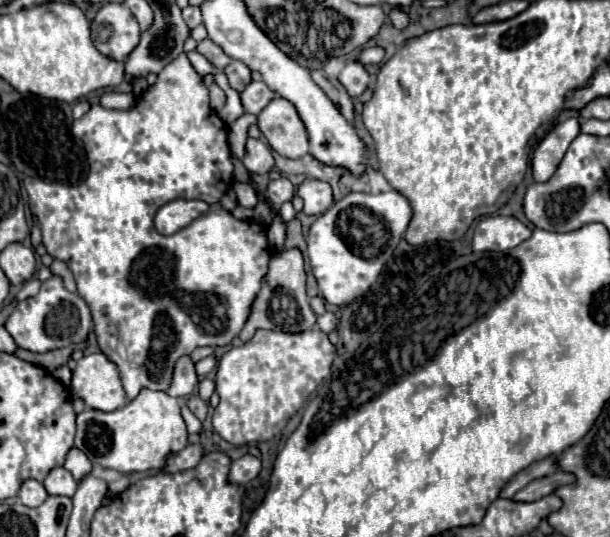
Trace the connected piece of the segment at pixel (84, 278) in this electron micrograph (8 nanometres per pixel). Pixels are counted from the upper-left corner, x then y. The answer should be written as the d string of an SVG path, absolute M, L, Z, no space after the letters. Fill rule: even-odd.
M180 54L180 58L176 58L176 62L170 62L160 74L156 84L152 84L142 98L138 100L138 104L134 104L128 110L106 110L100 104L94 104L80 120L74 122L72 132L78 138L84 138L88 134L88 162L90 162L90 170L86 180L80 186L62 186L62 184L52 184L52 182L44 182L38 178L26 178L24 186L28 190L30 196L30 210L36 214L40 228L42 228L42 242L48 250L48 254L52 258L60 258L64 260L70 270L74 272L76 284L78 284L78 294L88 302L90 310L92 310L92 318L94 318L94 332L96 332L96 340L100 350L112 360L116 362L116 366L120 368L120 378L124 384L124 390L128 394L128 400L136 398L136 394L140 392L140 388L150 388L150 390L168 390L170 380L172 380L172 366L176 362L176 358L190 354L194 348L198 346L226 346L232 342L234 336L238 336L238 332L242 330L246 318L248 318L248 310L252 304L252 298L256 298L258 290L260 290L260 282L264 278L264 270L268 270L268 258L272 256L272 248L268 246L266 240L266 232L258 222L246 222L246 220L236 220L230 212L220 210L218 200L222 198L222 194L228 190L228 182L232 182L232 158L230 158L230 148L228 148L228 130L224 120L220 120L220 116L210 108L208 104L208 88L202 82L202 76L192 68L192 64L188 62L186 54ZM176 198L202 198L210 204L210 212L206 216L200 216L198 220L194 220L188 228L178 230L172 236L162 236L156 232L154 228L154 214L158 212L158 208L170 200Z

